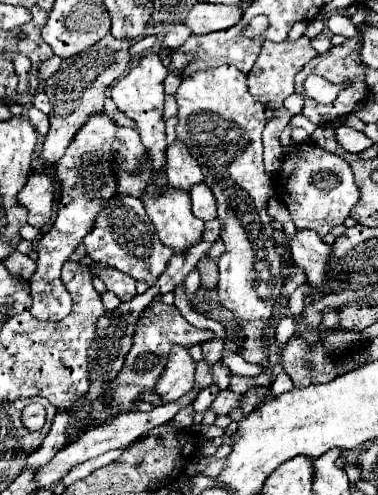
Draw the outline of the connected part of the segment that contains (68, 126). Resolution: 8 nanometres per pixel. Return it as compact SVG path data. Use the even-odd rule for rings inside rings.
M106 34L100 42L86 48L84 52L64 58L60 68L44 82L44 92L50 98L50 132L46 136L42 156L46 162L58 162L66 148L70 146L76 132L86 124L92 114L100 114L104 110L106 90L126 74L130 66L130 40L116 40L112 34Z

